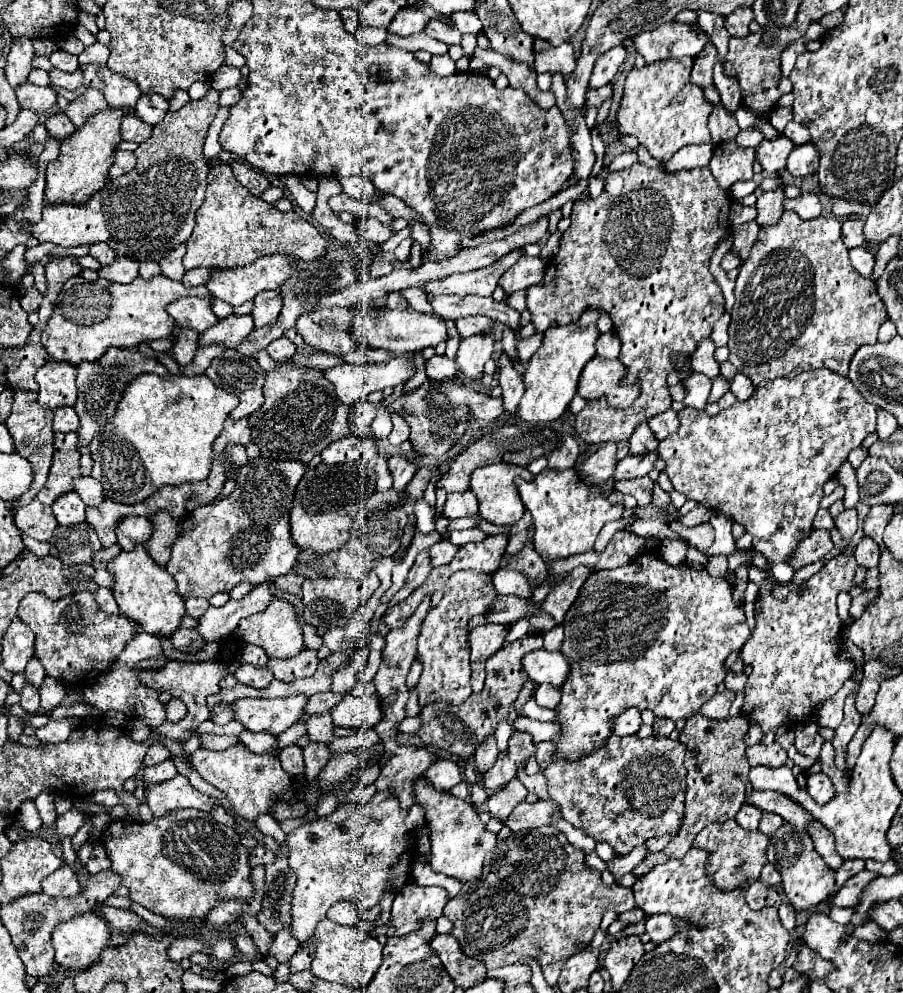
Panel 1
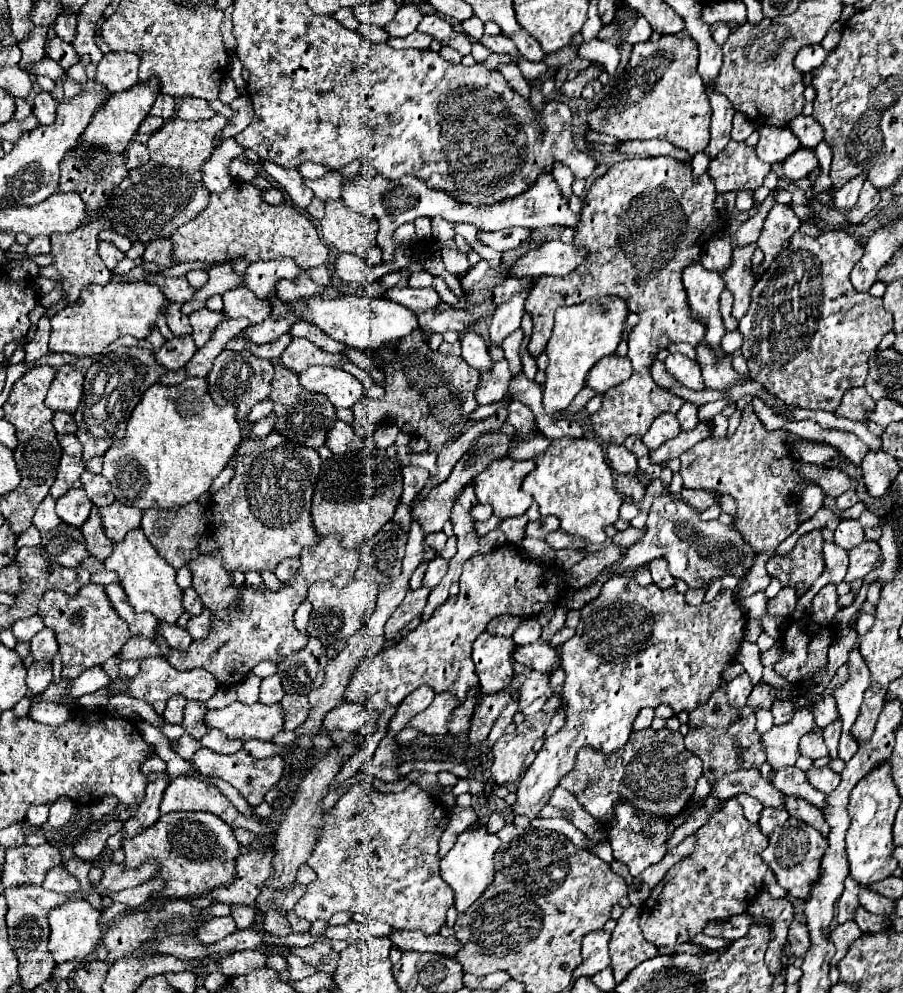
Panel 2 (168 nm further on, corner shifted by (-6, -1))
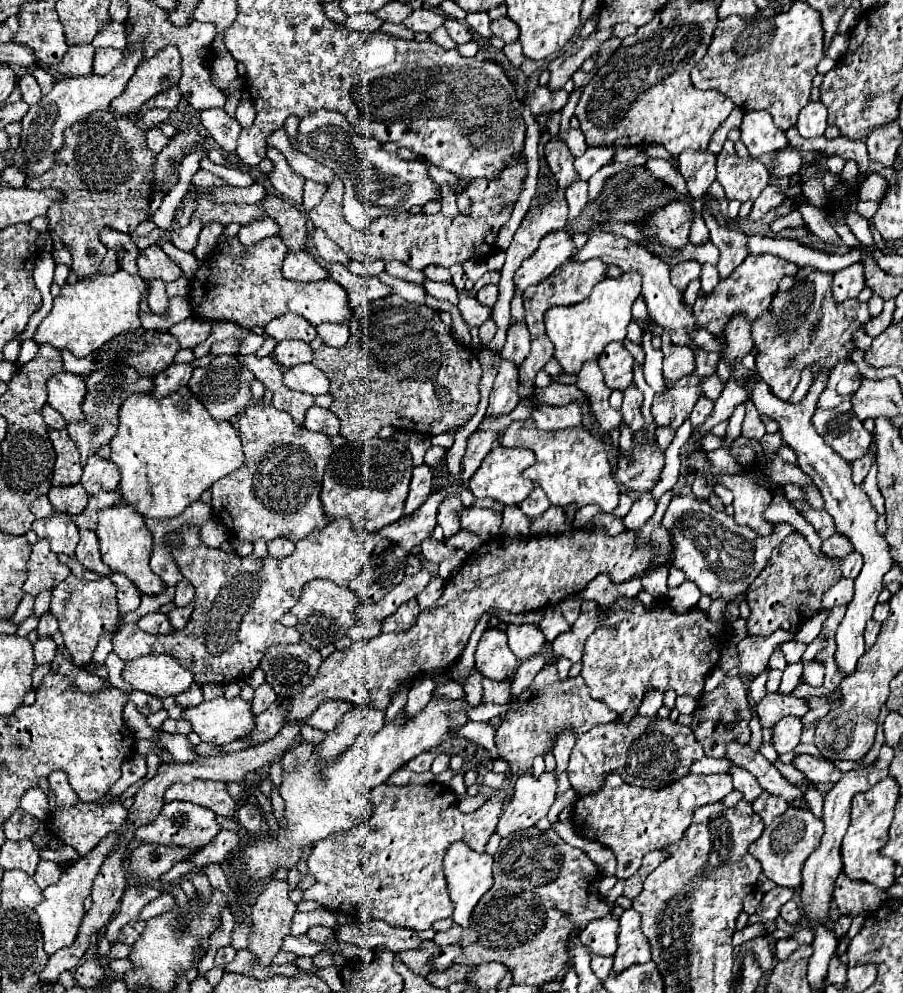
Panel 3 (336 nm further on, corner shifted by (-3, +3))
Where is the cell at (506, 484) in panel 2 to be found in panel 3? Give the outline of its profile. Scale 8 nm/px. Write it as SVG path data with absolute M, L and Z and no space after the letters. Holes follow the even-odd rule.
M495 447L489 451L489 455L483 459L481 467L475 471L475 475L469 479L471 493L475 497L491 497L503 505L519 505L523 499L529 497L533 491L533 483L529 479L523 479L523 471L535 463L535 453L529 449L507 449L507 447Z

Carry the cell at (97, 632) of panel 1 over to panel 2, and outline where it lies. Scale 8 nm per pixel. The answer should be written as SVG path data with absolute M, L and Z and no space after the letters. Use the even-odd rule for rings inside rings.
M88 583L76 595L66 595L64 591L48 591L38 607L38 613L44 617L46 627L56 631L56 639L62 655L62 677L74 679L82 671L102 665L106 659L120 653L122 645L130 639L130 629L126 621L118 617L102 585Z

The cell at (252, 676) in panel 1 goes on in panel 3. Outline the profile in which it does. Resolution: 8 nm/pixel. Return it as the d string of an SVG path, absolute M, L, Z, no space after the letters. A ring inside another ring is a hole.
M263 683L263 685L259 685L257 689L255 689L255 697L253 697L253 711L255 711L255 715L259 715L259 713L263 713L273 701L275 701L275 691L273 691L273 687L269 685L269 683Z

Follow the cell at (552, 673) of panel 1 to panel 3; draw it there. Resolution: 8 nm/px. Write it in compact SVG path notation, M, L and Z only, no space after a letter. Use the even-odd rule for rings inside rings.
M509 625L507 627L509 635L509 649L517 655L519 661L527 661L529 657L541 653L545 647L545 637L537 629L537 625Z

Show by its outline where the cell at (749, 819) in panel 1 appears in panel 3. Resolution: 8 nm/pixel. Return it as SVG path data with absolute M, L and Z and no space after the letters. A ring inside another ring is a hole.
M735 765L735 767L729 769L729 773L733 775L733 785L735 785L735 789L743 793L743 799L745 799L745 801L753 803L753 801L759 797L759 793L763 791L763 789L759 787L757 779L755 779L747 769Z

